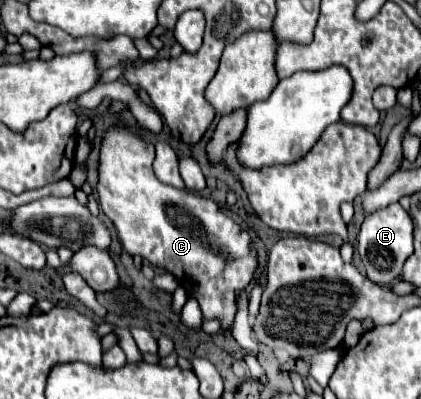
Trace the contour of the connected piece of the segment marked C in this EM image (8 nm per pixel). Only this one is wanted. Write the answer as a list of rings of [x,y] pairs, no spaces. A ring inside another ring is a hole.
[[[109,127],[101,137],[99,147],[99,181],[97,181],[97,197],[101,211],[113,221],[117,235],[127,253],[139,255],[151,265],[161,267],[173,275],[177,275],[183,289],[189,297],[197,297],[205,319],[221,319],[221,329],[229,329],[235,317],[235,291],[245,289],[253,277],[257,255],[251,247],[251,237],[245,229],[241,229],[231,217],[227,217],[219,205],[201,195],[179,191],[171,185],[161,183],[153,173],[155,145],[139,137],[137,133],[123,127]]]

